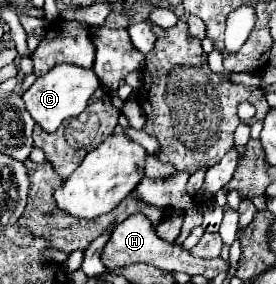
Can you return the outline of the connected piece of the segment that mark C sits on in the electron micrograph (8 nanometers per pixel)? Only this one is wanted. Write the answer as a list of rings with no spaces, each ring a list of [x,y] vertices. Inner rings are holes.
[[[57,65],[49,73],[37,77],[37,81],[23,93],[23,101],[33,121],[43,131],[55,131],[65,119],[77,117],[85,111],[89,97],[99,87],[99,79],[93,69],[81,69],[75,65]]]

